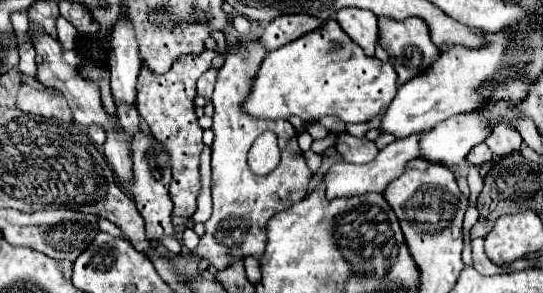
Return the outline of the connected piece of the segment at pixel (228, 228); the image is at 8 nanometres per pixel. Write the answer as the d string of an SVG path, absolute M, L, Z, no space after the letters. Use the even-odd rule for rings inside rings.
M251 39L247 47L237 49L233 55L225 57L223 67L219 69L219 77L213 91L213 213L205 221L205 233L201 235L199 245L193 249L193 255L199 261L209 261L217 269L229 267L235 259L253 255L259 259L265 249L265 225L267 221L279 213L289 209L293 203L301 201L307 191L307 183L311 179L311 171L303 159L303 151L297 145L297 131L289 121L259 121L247 117L247 113L239 111L239 101L247 97L247 89L251 89L251 77L255 77L255 69L259 69L259 61L263 61L265 53L259 49L259 41ZM263 129L273 129L279 135L281 163L265 177L257 177L251 173L247 165L247 151L253 141L263 133ZM231 255L233 259L227 259Z

